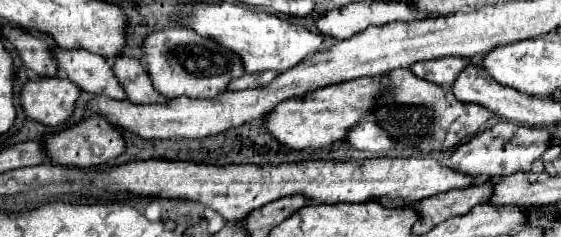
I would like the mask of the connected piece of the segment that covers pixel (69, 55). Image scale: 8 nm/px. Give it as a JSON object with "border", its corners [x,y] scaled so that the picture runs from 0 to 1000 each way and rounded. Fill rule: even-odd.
{"border":[[[98,207],[102,308],[123,325],[144,384],[162,401],[191,401],[198,418],[223,418],[223,384],[201,316],[198,274],[169,224],[152,207]]]}

